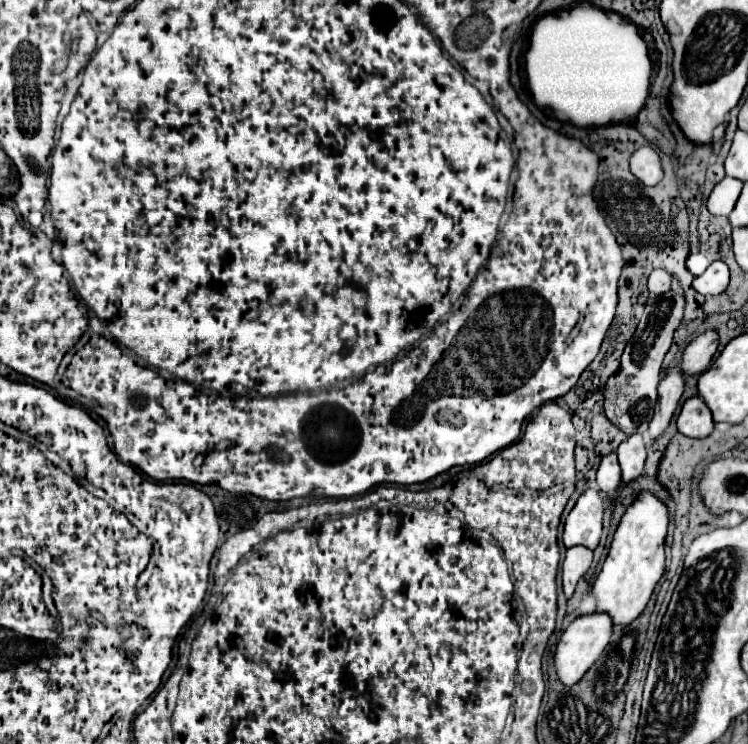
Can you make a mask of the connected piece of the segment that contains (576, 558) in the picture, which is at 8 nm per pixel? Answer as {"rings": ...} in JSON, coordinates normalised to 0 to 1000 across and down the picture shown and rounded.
{"rings":[[[759,737],[751,755],[751,790],[754,801],[765,804],[773,780],[786,769],[791,758],[791,742],[786,737]]]}

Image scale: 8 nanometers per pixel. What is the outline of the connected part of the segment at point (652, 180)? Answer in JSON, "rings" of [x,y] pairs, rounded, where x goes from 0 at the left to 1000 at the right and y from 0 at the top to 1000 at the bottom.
{"rings":[[[858,196],[842,210],[842,231],[864,250],[880,247],[885,242],[885,220],[872,196]]]}

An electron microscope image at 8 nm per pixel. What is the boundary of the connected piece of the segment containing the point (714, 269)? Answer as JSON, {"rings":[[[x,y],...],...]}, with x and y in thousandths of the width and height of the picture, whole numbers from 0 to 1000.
{"rings":[[[957,349],[952,352],[944,366],[933,374],[928,374],[925,379],[925,387],[939,395],[939,398],[955,398],[955,395],[965,395],[973,384],[973,374],[976,374],[976,366],[973,366],[973,358],[965,352],[965,349]]]}

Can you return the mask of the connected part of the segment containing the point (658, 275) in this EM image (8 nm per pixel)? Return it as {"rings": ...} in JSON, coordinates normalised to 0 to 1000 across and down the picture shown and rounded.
{"rings":[[[874,363],[866,371],[866,390],[872,395],[888,395],[896,390],[896,368],[890,363]]]}

